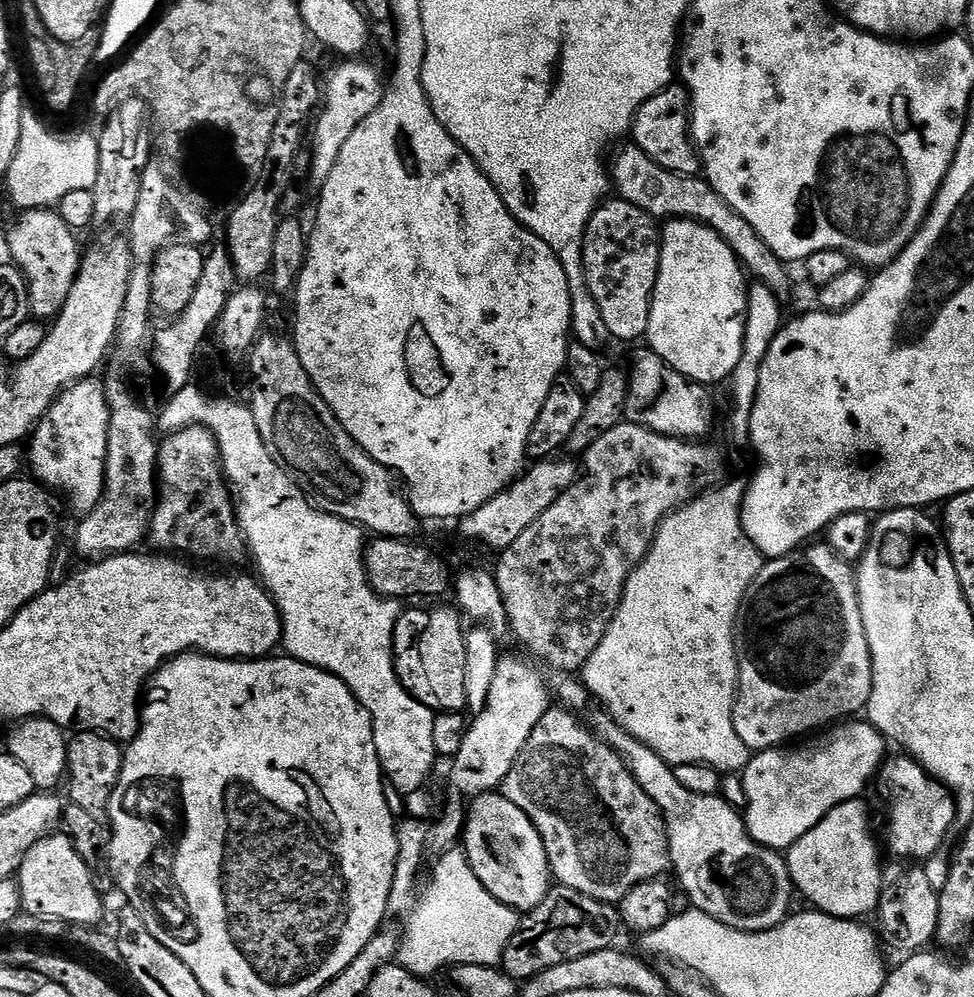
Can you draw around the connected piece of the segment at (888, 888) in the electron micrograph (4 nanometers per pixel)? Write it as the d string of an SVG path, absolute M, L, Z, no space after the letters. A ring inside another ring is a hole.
M893 861L884 870L883 894L876 911L881 926L881 939L888 945L901 952L911 954L927 947L929 941L935 939L938 910L940 909L939 893L936 893L928 881L923 867L912 866L908 871L901 861Z

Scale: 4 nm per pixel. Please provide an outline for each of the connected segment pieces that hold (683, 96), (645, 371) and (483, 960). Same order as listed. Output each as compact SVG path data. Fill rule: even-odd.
M673 82L654 94L636 112L630 133L631 143L646 153L658 166L679 176L699 177L702 172L700 154L692 143L690 127L690 97L683 83Z
M643 350L632 360L628 373L628 401L624 415L627 423L654 430L663 436L676 436L680 440L703 441L712 432L716 412L712 409L712 396L707 387L674 370L654 351Z
M449 850L437 860L440 861L433 866L432 877L429 878L428 885L421 890L404 933L402 931L399 933L398 963L414 975L425 978L432 978L435 972L442 971L444 964L497 967L503 961L506 946L510 938L514 938L516 927L521 922L517 909L506 906L501 900L494 898L494 894L490 894L490 890L486 890L486 886L478 882L478 874L474 874L468 855L463 850Z

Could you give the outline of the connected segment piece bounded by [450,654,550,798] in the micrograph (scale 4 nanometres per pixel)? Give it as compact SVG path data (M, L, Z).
M501 655L498 662L498 671L494 674L494 683L490 686L490 694L486 698L486 706L481 712L475 713L468 724L468 732L462 738L462 750L451 757L452 764L452 788L460 796L472 796L479 798L486 792L495 792L501 787L510 774L510 766L522 752L522 746L526 746L526 738L534 734L534 726L542 722L542 718L548 712L550 701L550 684L544 681L544 676L532 664L527 664L520 656Z

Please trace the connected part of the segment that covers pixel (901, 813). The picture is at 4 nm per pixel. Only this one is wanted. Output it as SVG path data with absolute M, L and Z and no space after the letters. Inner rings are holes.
M900 754L900 757L897 760L889 759L886 764L886 772L888 768L888 848L893 852L893 857L899 858L904 862L923 862L928 860L933 856L939 848L945 847L946 841L944 840L948 836L948 831L953 831L954 825L956 823L956 805L958 803L953 791L951 788L948 788L947 785L941 784L940 781L936 780L935 777L931 776L922 765L920 765L916 759L907 755Z

